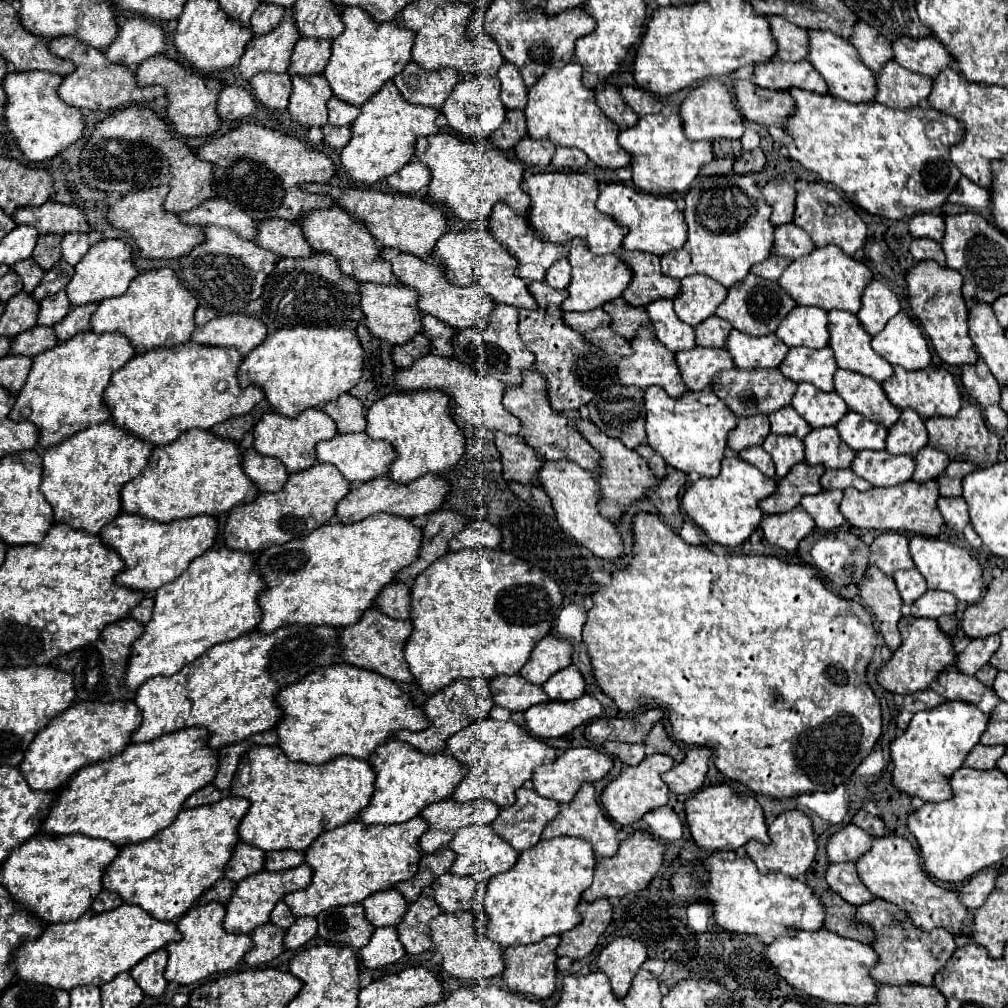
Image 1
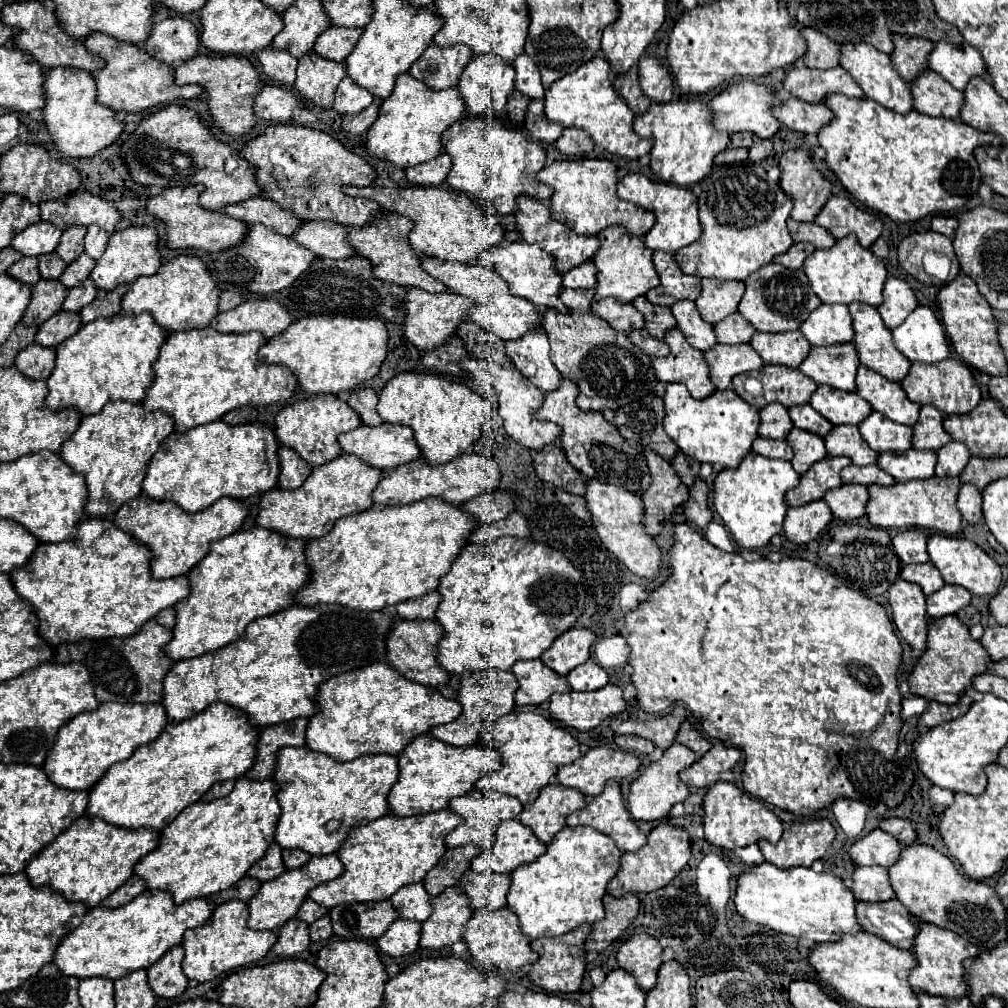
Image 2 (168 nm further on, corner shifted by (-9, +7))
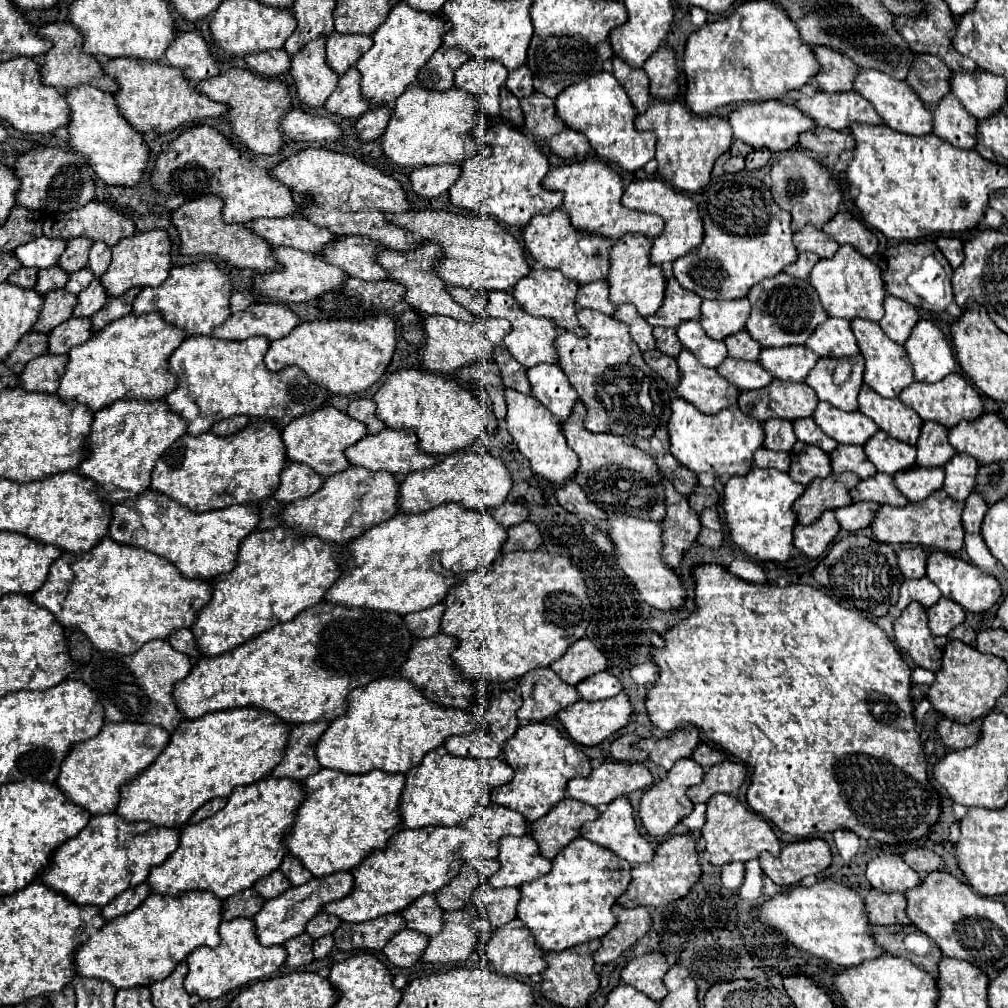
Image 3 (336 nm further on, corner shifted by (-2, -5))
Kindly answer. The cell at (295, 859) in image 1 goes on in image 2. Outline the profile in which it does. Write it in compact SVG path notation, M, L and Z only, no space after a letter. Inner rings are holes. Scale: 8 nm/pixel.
M286 848L286 850L282 850L282 860L284 860L286 868L302 868L310 860L310 854L304 850Z

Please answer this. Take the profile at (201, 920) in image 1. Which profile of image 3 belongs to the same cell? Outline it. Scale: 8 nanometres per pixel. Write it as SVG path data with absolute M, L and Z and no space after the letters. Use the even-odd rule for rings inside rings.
M235 918L231 922L223 922L219 928L221 944L217 948L197 948L189 954L187 966L189 974L185 978L185 990L189 994L197 994L205 1000L215 1000L231 990L245 988L249 984L255 984L275 970L285 962L287 950L283 946L261 946L255 934L255 924L249 918Z

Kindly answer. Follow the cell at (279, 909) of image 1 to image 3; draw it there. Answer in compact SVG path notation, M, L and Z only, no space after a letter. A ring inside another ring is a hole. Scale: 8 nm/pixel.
M319 912L319 916L315 916L309 924L307 924L307 934L311 938L321 938L321 936L327 936L327 934L333 934L335 928L341 924L339 918L327 914L327 912Z

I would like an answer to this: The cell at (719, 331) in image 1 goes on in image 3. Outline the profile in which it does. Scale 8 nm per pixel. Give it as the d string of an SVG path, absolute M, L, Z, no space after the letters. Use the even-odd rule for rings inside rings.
M747 330L737 332L735 336L727 338L727 350L731 358L741 358L741 360L759 360L759 352L761 352L761 344L753 342L753 338L749 336Z

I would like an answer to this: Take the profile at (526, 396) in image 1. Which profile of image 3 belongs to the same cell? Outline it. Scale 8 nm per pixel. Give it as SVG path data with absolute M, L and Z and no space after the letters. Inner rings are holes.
M579 402L563 430L569 446L579 456L577 484L587 492L587 498L605 512L625 514L641 520L663 522L665 518L665 490L661 484L661 472L655 458L617 434L591 434L583 426L587 408Z

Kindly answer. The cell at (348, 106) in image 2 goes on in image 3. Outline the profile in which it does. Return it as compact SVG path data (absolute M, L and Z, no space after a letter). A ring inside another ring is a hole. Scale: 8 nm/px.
M351 66L339 80L333 94L327 98L325 108L343 118L359 118L371 106L371 102L361 94L361 74L355 66Z

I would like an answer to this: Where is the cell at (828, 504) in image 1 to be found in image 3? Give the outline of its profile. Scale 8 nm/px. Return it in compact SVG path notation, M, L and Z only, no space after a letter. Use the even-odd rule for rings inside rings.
M855 502L847 508L837 508L835 516L845 532L857 532L871 526L877 510L879 510L879 504L875 502Z

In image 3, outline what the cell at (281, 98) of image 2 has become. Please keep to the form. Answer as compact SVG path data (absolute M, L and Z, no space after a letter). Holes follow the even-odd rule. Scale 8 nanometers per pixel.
M291 110L287 114L289 116L285 116L281 126L283 126L283 132L289 140L297 140L297 142L329 140L329 142L337 142L337 140L343 138L341 128L325 116L305 114L301 110Z

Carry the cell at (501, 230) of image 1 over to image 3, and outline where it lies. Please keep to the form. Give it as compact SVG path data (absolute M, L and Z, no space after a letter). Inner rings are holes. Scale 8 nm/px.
M553 210L551 214L539 214L531 218L531 222L525 226L523 240L531 256L545 264L547 268L563 270L563 274L571 280L577 280L579 284L589 284L595 280L607 280L609 276L609 252L613 246L613 240L591 234L591 232L577 232L567 218L565 210Z

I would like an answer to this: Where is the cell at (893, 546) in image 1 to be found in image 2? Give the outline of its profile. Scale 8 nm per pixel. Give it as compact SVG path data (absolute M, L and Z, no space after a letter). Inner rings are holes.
M918 528L900 530L900 532L892 534L894 552L902 564L928 562L926 540L928 540L928 534L924 530L918 530Z

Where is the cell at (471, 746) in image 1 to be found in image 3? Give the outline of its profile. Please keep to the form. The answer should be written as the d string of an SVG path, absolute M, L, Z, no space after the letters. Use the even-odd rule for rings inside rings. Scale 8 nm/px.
M543 722L521 726L519 732L515 732L511 740L507 740L503 754L509 766L515 770L515 776L509 784L495 788L491 800L499 806L521 812L529 822L547 816L549 810L565 798L567 782L571 778L589 776L592 771L587 754L579 750L571 738L565 738L557 728Z

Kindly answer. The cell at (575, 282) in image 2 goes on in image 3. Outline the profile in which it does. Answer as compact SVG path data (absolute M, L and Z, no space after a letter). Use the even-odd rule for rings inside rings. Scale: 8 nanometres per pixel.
M591 282L579 288L579 308L599 310L605 316L613 316L617 306L609 300L609 284L607 282Z

